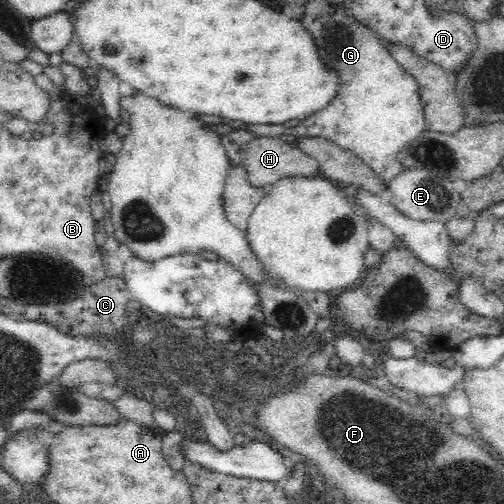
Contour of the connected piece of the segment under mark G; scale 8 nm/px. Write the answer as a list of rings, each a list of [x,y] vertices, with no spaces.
[[[338,7],[334,14],[317,17],[310,24],[312,26],[308,30],[318,46],[320,60],[334,73],[338,73],[338,92],[334,94],[330,104],[326,104],[320,112],[314,112],[306,120],[302,120],[296,128],[290,128],[286,132],[295,137],[312,136],[331,140],[340,148],[360,157],[360,160],[376,173],[382,185],[388,186],[394,177],[408,169],[399,161],[398,155],[401,150],[416,140],[419,134],[428,130],[418,83],[391,58],[391,54],[382,45],[382,40],[375,30],[364,26],[344,8]]]

